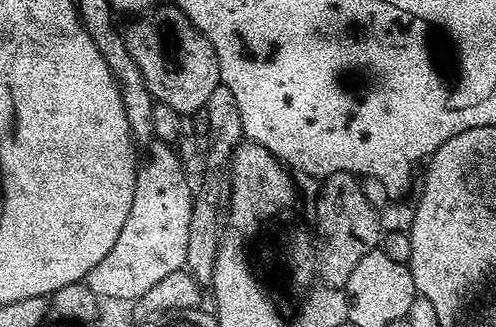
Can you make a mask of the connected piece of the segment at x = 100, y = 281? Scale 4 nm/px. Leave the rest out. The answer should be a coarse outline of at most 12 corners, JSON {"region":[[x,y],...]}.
{"region":[[179,152],[147,154],[134,200],[85,283],[136,300],[186,266]]}

